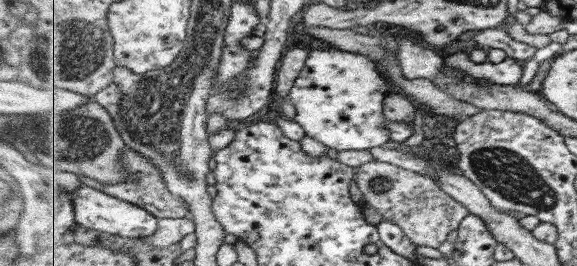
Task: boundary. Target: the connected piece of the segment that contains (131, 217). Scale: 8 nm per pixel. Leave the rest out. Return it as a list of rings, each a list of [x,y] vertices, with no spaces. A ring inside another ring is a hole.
[[[85,185],[74,189],[74,217],[77,226],[119,235],[121,238],[148,238],[158,231],[159,223],[158,218],[151,215],[147,208]]]

